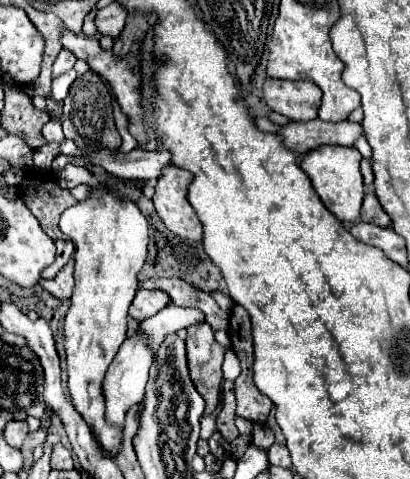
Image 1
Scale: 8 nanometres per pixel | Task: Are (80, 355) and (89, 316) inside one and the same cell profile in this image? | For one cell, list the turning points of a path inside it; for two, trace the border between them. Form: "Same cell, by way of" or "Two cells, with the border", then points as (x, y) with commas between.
Same cell, by way of (86, 336)

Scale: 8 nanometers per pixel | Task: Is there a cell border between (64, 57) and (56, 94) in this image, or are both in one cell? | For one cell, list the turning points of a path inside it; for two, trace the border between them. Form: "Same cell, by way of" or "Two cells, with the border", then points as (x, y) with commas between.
Two cells, with the border (52, 79), (58, 78), (59, 76), (61, 76), (61, 74), (66, 74), (67, 72), (69, 72), (69, 70), (74, 69)

